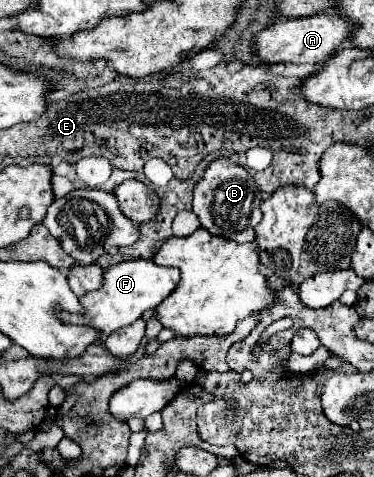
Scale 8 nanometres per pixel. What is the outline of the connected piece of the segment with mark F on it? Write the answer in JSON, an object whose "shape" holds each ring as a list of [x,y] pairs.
{"shape":[[[123,260],[105,270],[105,284],[97,292],[87,292],[85,296],[81,296],[83,312],[71,314],[65,312],[63,308],[55,308],[55,316],[67,324],[81,324],[95,328],[101,334],[95,344],[103,344],[103,340],[111,332],[133,324],[137,318],[141,318],[145,310],[159,306],[175,290],[177,282],[179,282],[177,268],[157,266],[151,260]]]}

